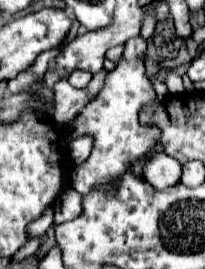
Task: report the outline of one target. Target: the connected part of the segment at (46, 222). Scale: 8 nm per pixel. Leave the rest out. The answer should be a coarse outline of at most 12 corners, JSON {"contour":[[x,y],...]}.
{"contour":[[53,205],[27,225],[27,237],[41,237],[53,223]]}

